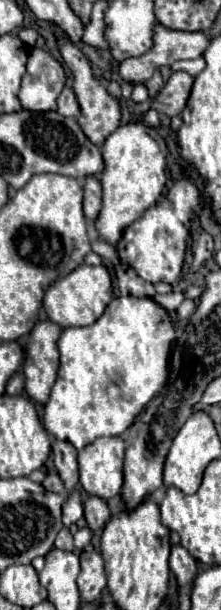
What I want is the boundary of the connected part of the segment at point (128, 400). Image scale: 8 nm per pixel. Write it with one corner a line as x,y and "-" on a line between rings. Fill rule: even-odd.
134,296
114,298
106,306
106,312
94,324
84,328
66,328
58,340
60,370
56,384
50,392
50,400
44,408
44,428
56,438
72,442
78,450
94,442
96,438
120,436
144,410
144,406
165,387
174,340
176,332
168,312
152,298
134,298

